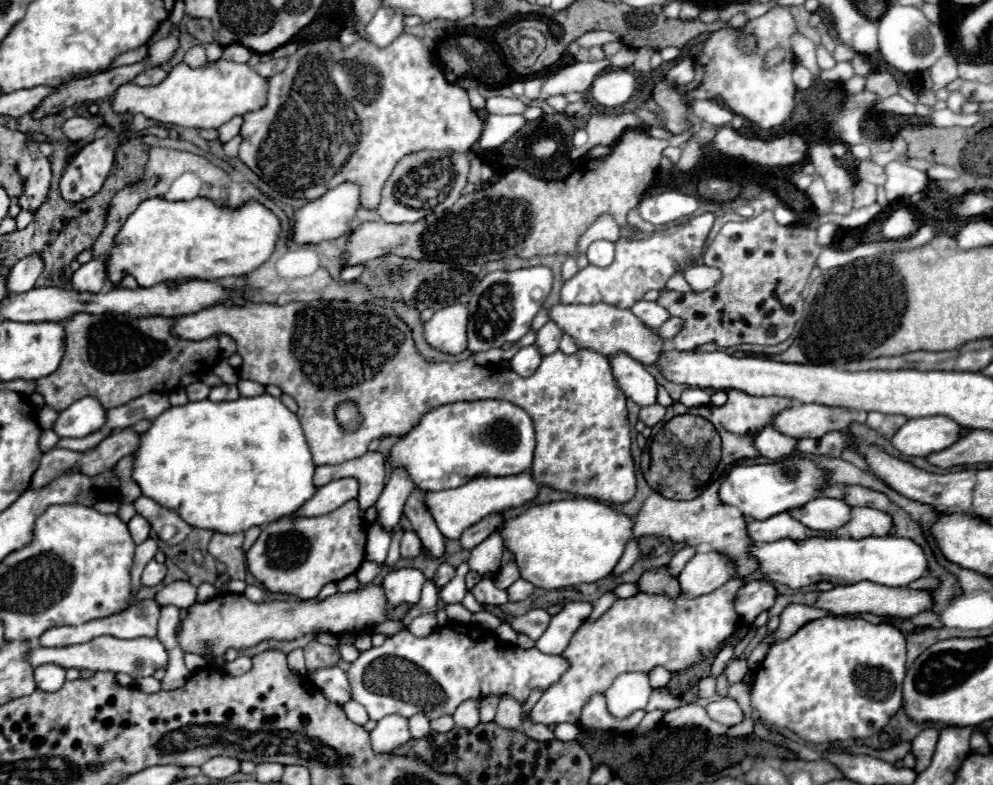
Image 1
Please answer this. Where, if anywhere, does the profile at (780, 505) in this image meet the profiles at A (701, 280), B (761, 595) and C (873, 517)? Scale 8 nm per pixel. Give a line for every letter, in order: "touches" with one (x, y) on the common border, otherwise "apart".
A: apart
B: apart
C: apart

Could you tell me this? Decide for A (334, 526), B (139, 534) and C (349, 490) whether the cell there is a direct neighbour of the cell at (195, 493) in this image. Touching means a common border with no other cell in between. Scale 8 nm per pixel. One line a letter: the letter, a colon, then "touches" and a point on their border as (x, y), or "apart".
A: touches (275, 520)
B: apart
C: touches (303, 502)

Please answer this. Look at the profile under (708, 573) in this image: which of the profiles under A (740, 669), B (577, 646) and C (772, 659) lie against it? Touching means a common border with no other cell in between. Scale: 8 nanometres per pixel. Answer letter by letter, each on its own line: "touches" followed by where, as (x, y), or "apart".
A: apart
B: touches (706, 593)
C: apart

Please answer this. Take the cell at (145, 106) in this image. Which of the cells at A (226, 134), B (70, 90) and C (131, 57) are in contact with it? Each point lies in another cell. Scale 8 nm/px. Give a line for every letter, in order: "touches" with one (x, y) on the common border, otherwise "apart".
A: touches (230, 119)
B: touches (119, 86)
C: apart

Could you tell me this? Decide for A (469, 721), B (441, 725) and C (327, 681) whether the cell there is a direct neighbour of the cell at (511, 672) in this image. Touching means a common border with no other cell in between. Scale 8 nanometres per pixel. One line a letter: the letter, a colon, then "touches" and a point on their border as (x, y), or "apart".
A: touches (465, 701)
B: touches (441, 716)
C: touches (349, 684)

